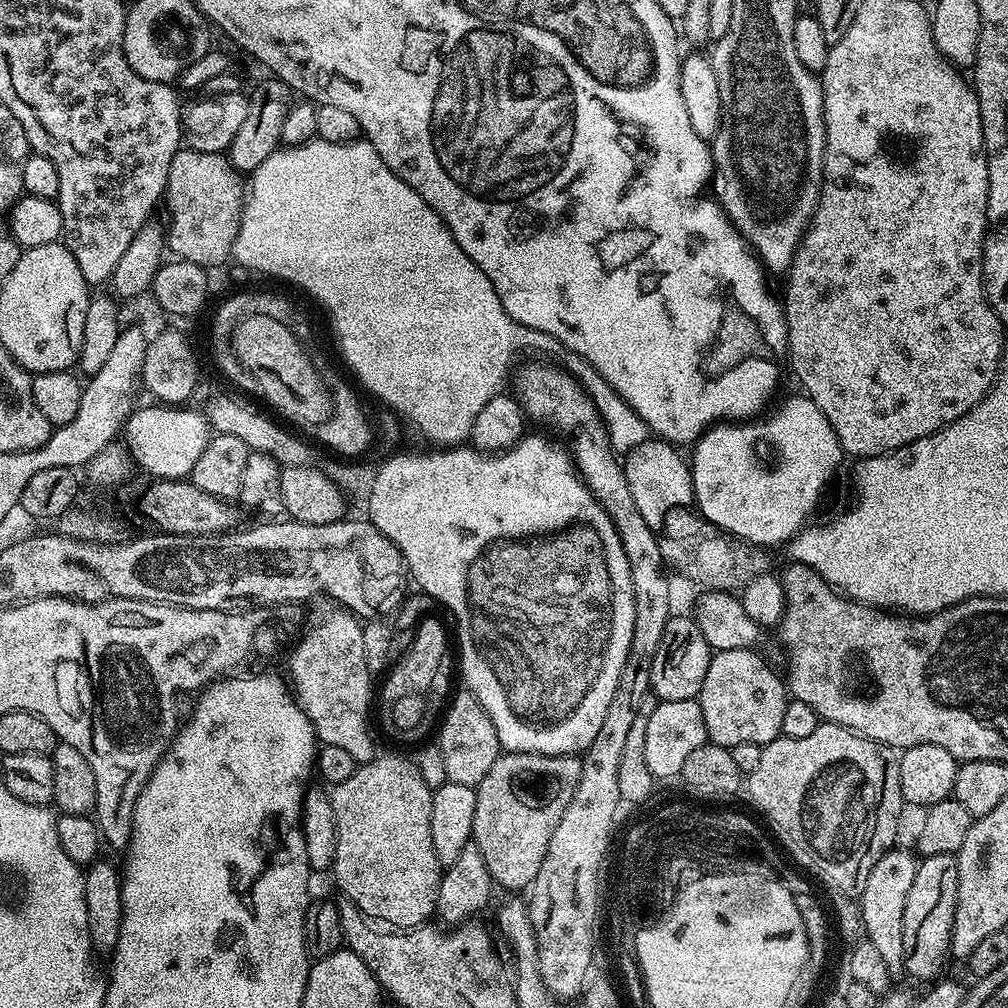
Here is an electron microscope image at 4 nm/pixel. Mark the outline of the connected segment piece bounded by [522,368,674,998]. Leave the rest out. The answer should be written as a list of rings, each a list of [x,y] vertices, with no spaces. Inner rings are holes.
[[[544,368],[536,376],[536,385],[528,388],[522,395],[523,403],[529,417],[549,420],[564,436],[572,439],[570,455],[578,469],[579,475],[588,485],[592,495],[605,508],[614,522],[616,532],[620,536],[622,546],[626,550],[626,558],[630,562],[630,576],[634,586],[634,634],[630,638],[630,650],[626,654],[626,666],[622,666],[622,678],[618,678],[618,690],[614,690],[614,698],[610,698],[610,707],[606,710],[606,719],[598,729],[594,742],[582,753],[580,765],[582,778],[578,782],[578,790],[574,790],[574,798],[570,798],[570,806],[562,814],[562,822],[554,826],[554,834],[550,838],[550,846],[546,846],[546,858],[542,858],[542,866],[536,875],[536,881],[530,886],[532,900],[527,901],[528,913],[532,918],[532,929],[536,935],[540,973],[553,996],[563,998],[575,995],[589,976],[592,964],[592,931],[598,925],[598,918],[592,914],[592,904],[596,904],[596,864],[600,864],[600,852],[604,852],[604,840],[607,840],[608,827],[617,821],[616,807],[621,807],[618,790],[618,762],[622,762],[622,745],[626,742],[630,726],[634,723],[634,714],[642,702],[642,698],[652,687],[652,667],[654,654],[658,654],[658,642],[662,642],[662,634],[666,630],[666,622],[674,615],[672,609],[672,584],[668,581],[669,573],[662,558],[660,541],[657,533],[638,514],[638,506],[634,506],[634,498],[630,494],[630,486],[626,482],[623,463],[613,452],[604,423],[600,421],[594,402],[584,390],[584,385],[567,371],[555,372],[552,368]]]

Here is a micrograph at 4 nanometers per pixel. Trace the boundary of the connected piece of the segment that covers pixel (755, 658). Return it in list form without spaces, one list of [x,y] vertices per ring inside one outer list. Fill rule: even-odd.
[[[743,648],[713,655],[698,697],[711,743],[729,750],[742,742],[763,746],[782,734],[782,714],[786,714],[790,696],[782,676],[780,680],[779,674],[758,653]]]

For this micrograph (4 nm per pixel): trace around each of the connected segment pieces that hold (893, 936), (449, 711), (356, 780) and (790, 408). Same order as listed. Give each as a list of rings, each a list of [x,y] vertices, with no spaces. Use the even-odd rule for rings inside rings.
[[[893,846],[878,858],[874,870],[870,870],[870,878],[866,878],[866,886],[858,897],[860,905],[863,935],[867,943],[877,947],[878,954],[886,962],[886,970],[894,978],[905,975],[904,970],[904,911],[906,910],[906,894],[910,894],[910,886],[914,886],[914,874],[918,863],[915,851],[907,852],[901,846]]]
[[[471,690],[463,691],[457,696],[455,693],[443,709],[442,719],[438,724],[438,743],[442,750],[442,758],[446,762],[448,783],[475,788],[482,782],[482,778],[486,778],[490,766],[494,766],[494,762],[502,755],[502,749],[498,742],[498,734],[494,730],[494,722],[490,722],[478,698]]]
[[[377,754],[370,762],[359,765],[356,772],[346,778],[346,782],[335,785],[330,792],[338,826],[338,846],[331,875],[336,875],[339,891],[349,896],[365,916],[396,930],[419,928],[431,921],[428,919],[436,912],[442,869],[430,838],[432,794],[433,789],[422,782],[415,759],[384,754]]]
[[[799,395],[786,397],[769,416],[761,415],[747,422],[717,422],[701,434],[691,449],[695,507],[705,520],[749,544],[769,546],[791,541],[809,523],[808,515],[819,506],[820,495],[835,478],[840,463],[846,460],[826,414],[818,410],[811,396]]]

